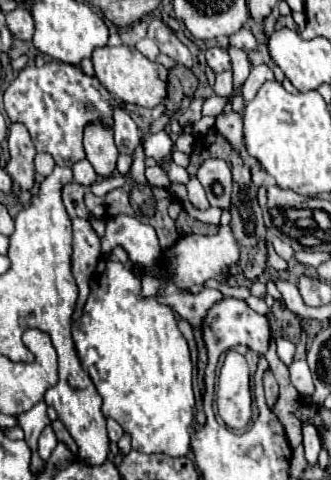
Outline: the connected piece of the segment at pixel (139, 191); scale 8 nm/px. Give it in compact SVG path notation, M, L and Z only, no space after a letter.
M139 144L137 148L135 148L135 152L133 152L133 166L131 166L131 170L129 170L129 174L125 176L127 180L125 180L125 184L121 186L121 188L115 188L115 190L111 190L111 192L107 192L105 196L95 196L95 194L91 194L91 192L87 192L85 194L85 204L87 204L87 208L91 210L91 214L93 216L99 216L99 218L113 218L113 216L117 216L117 214L129 214L129 216L133 216L133 218L137 218L137 220L141 220L143 218L143 222L147 222L147 224L151 224L155 230L157 230L157 236L159 236L159 242L161 242L161 246L163 246L163 250L167 250L177 238L179 238L179 234L177 234L177 228L175 228L175 220L171 220L169 218L169 214L167 214L167 208L169 208L169 204L173 202L173 198L171 198L171 192L169 190L165 190L165 188L155 188L155 186L151 186L147 180L145 180L145 154L143 154L143 148L141 148L143 144Z

